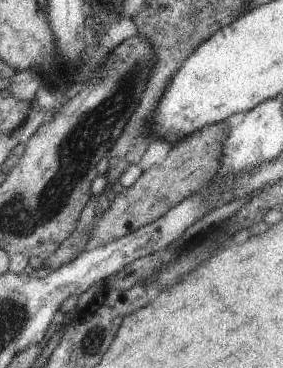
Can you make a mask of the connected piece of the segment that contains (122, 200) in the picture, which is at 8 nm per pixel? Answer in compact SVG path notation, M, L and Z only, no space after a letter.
M221 122L208 124L173 144L163 163L147 169L133 185L113 199L109 208L96 219L90 239L99 238L104 245L112 243L160 219L181 201L207 188L220 167L222 144L230 129L224 128Z

